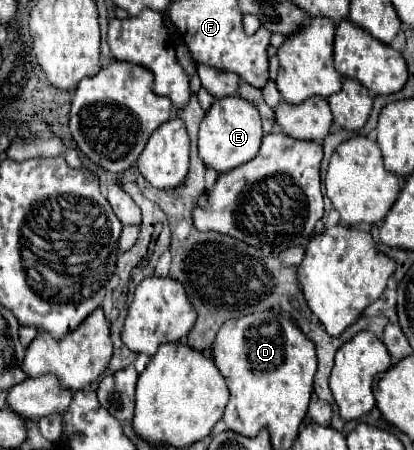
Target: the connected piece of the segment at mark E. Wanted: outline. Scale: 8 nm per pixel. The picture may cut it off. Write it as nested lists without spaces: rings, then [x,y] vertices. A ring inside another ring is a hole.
[[[237,95],[215,99],[199,129],[199,157],[205,163],[205,167],[215,169],[217,173],[225,173],[251,161],[259,153],[261,139],[261,117],[253,103],[247,103]]]

